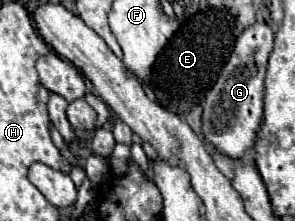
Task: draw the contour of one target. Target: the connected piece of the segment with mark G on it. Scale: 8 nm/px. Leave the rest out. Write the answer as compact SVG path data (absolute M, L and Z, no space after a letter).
M255 21L251 27L243 29L237 39L237 49L233 49L211 93L207 93L203 107L203 135L221 155L243 157L255 143L255 133L263 119L263 79L273 49L273 37L275 31L267 21Z

